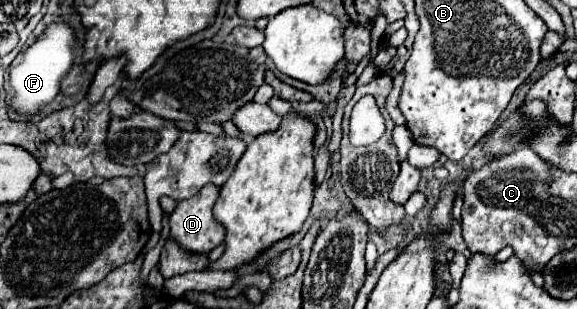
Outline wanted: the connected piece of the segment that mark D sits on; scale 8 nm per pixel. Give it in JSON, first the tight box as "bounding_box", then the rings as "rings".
{"bounding_box":[170,184,226,252],"rings":[[[206,184],[194,198],[176,204],[170,214],[170,236],[190,252],[210,252],[224,242],[226,230],[214,218],[212,208],[220,196],[216,184]]]}

